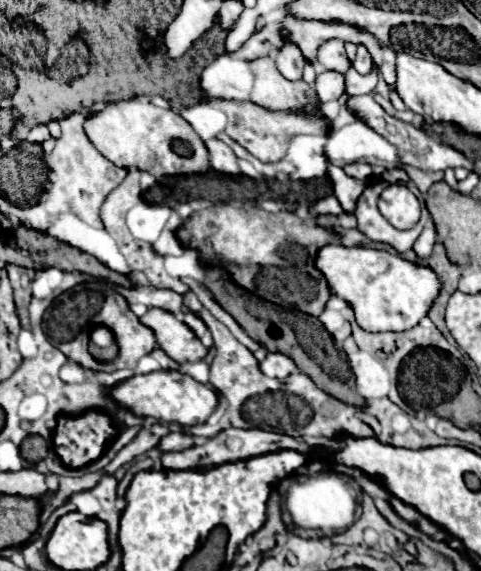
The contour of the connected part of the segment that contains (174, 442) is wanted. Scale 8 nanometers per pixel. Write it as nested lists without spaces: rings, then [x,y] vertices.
[[[169,432],[167,436],[161,438],[157,448],[161,452],[169,452],[169,450],[185,450],[189,446],[193,446],[193,436],[189,436],[185,432]]]

